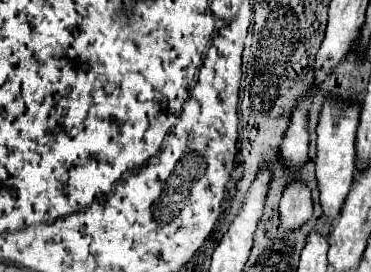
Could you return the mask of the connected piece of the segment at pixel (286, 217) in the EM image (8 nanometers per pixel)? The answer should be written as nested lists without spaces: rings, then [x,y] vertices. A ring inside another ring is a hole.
[[[290,183],[280,201],[280,227],[286,233],[298,231],[312,217],[310,191],[300,183]]]

